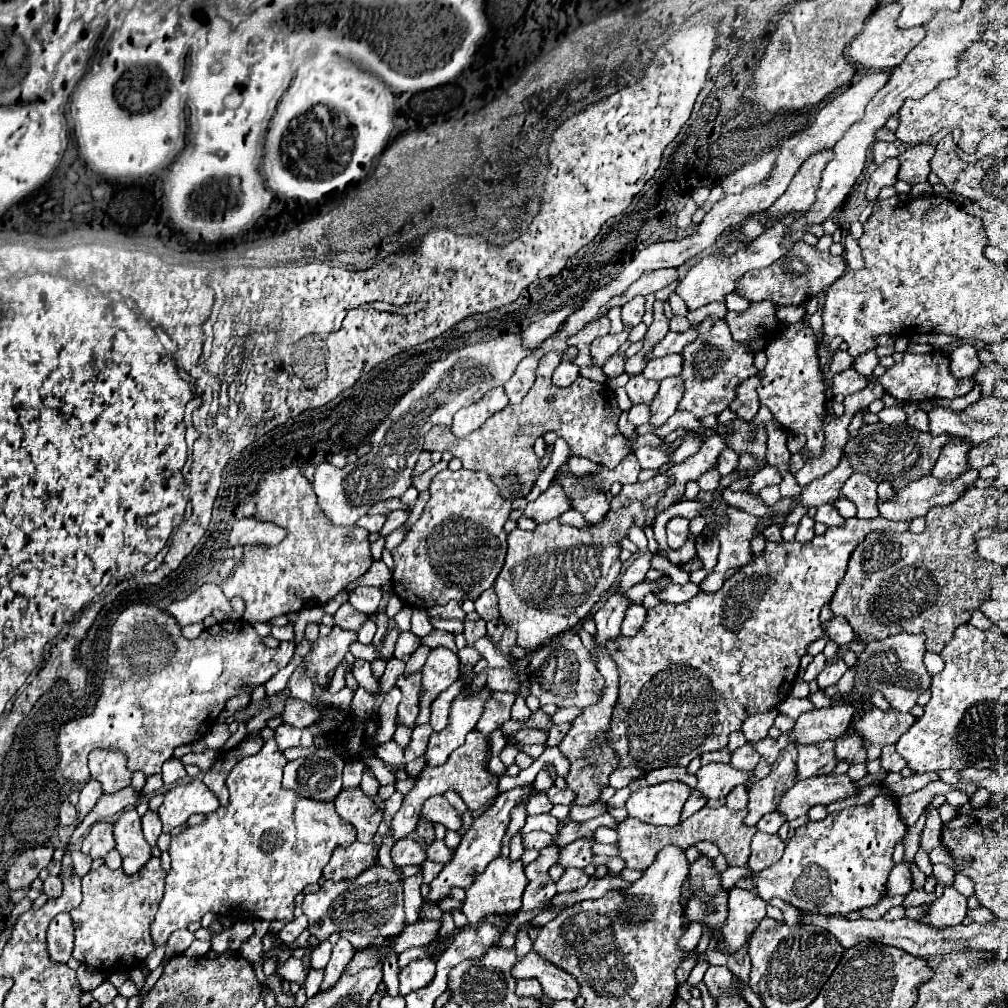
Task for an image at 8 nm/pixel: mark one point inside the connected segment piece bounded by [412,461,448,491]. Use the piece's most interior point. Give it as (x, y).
(421, 482)

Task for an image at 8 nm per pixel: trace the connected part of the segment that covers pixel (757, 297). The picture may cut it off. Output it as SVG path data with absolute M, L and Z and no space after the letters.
M798 241L790 253L772 263L770 269L756 269L746 273L738 281L736 293L742 295L748 301L774 301L774 305L802 305L802 301L808 301L810 297L816 297L822 289L832 285L846 269L844 257L834 257L828 251L818 251L816 247L810 247L802 241Z

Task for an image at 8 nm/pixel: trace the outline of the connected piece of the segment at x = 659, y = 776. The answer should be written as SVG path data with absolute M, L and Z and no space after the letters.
M662 767L662 769L654 769L646 777L632 781L628 787L632 791L638 791L638 789L642 789L646 785L656 785L656 783L666 783L666 781L682 781L690 789L696 787L696 775L690 775L686 771L686 767Z

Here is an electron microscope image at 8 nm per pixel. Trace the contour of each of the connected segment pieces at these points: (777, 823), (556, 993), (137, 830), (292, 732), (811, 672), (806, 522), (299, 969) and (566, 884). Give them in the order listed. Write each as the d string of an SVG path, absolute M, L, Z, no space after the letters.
M774 811L774 813L770 813L770 815L764 815L756 827L758 827L758 831L778 833L778 829L780 829L784 823L786 823L786 817L782 817L782 813Z
M534 951L520 957L510 973L516 979L536 979L542 985L544 995L554 1001L560 1001L560 999L574 1001L578 997L578 981L570 977L570 973L558 969L556 965L542 959Z
M128 809L114 823L116 849L122 855L122 869L126 873L136 873L152 857L152 849L142 835L142 823L136 809Z
M280 725L276 731L274 731L274 739L278 743L278 749L280 751L286 751L288 747L298 747L300 745L300 735L302 731L292 727L292 725Z
M823 653L816 655L812 663L810 663L810 665L805 669L803 680L806 683L810 683L812 680L815 680L818 674L824 669L825 663L826 658Z
M806 515L802 517L802 521L798 523L798 533L796 533L798 541L810 541L814 539L814 521Z
M290 957L284 965L278 965L278 973L288 979L288 981L294 981L298 983L300 987L304 987L306 983L306 977L308 977L308 971L310 967L302 963L302 959L296 959L296 957Z
M566 869L564 875L560 877L560 881L556 883L556 889L558 893L570 893L570 891L576 891L580 887L584 887L588 883L588 875L580 869Z

